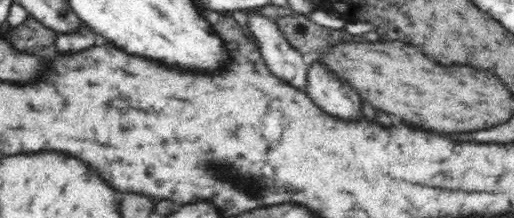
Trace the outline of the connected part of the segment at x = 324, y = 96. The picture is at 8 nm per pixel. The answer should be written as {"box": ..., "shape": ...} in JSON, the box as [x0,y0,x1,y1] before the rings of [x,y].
{"box":[305,62,364,121],"shape":[[[319,62],[308,67],[305,91],[322,111],[332,117],[346,121],[356,121],[362,117],[364,101],[358,92]]]}

